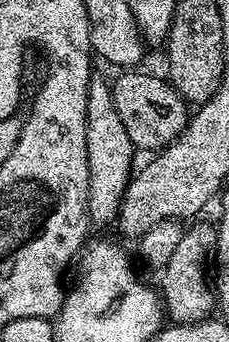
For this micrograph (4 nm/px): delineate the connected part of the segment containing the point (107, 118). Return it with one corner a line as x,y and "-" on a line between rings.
93,77
88,81
88,100
86,101
86,157
88,158
88,218
93,224
108,223
120,213
120,203
128,188
128,181
134,174
132,167
134,148
126,128
122,126
122,117
118,117
118,109
114,109
112,84
106,78

